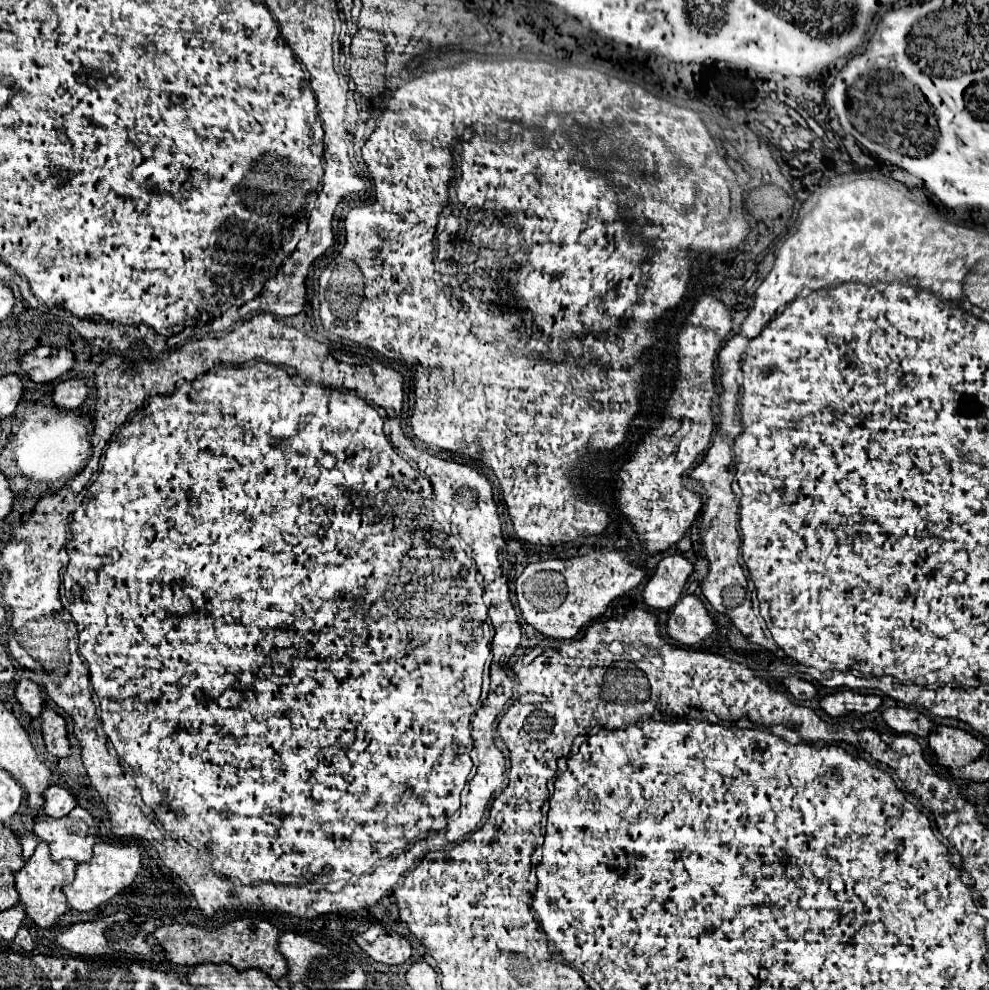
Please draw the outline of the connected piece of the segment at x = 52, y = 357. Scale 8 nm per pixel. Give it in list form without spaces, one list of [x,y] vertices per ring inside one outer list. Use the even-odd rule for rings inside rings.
[[[35,347],[19,359],[23,375],[33,383],[51,383],[73,367],[73,353],[57,347]]]

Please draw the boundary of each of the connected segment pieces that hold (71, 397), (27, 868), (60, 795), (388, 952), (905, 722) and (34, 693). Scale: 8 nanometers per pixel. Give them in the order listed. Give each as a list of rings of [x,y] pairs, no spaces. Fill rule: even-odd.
[[[65,379],[53,389],[53,405],[61,411],[75,411],[87,397],[87,385],[81,379]]]
[[[39,843],[35,853],[31,855],[31,859],[23,865],[21,871],[15,873],[15,881],[17,881],[17,893],[21,897],[21,905],[27,913],[27,917],[41,929],[49,929],[65,911],[67,911],[67,899],[63,899],[61,887],[69,885],[73,881],[75,875],[75,863],[71,859],[63,859],[63,861],[53,861],[47,855],[47,845]]]
[[[51,785],[51,787],[43,793],[43,797],[45,797],[43,811],[45,811],[47,817],[53,817],[53,819],[65,817],[65,815],[77,805],[77,801],[73,799],[73,795],[71,795],[67,789],[59,787],[59,785]]]
[[[379,935],[373,943],[357,937],[357,943],[371,959],[385,965],[401,965],[411,957],[411,945],[403,935]]]
[[[905,707],[885,709],[881,713],[881,717],[887,723],[887,727],[899,735],[903,733],[903,735],[927,737],[931,731],[931,725],[933,725],[933,721],[929,717],[925,717],[923,713],[919,713],[915,709],[905,709]]]
[[[19,679],[15,683],[15,697],[21,703],[21,707],[31,715],[39,717],[43,711],[43,697],[41,689],[31,681],[31,679]],[[19,689],[19,691],[17,691]]]

